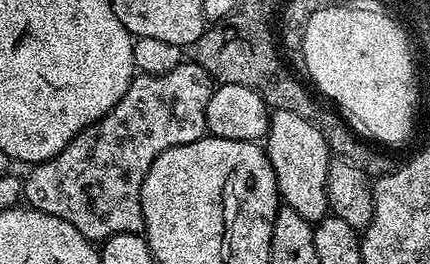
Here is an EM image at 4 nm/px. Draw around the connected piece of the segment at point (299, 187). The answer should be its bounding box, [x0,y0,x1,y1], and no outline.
[264,110,332,224]

